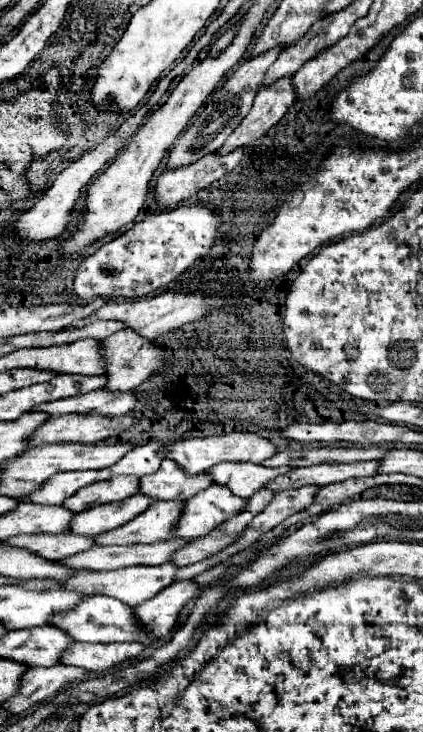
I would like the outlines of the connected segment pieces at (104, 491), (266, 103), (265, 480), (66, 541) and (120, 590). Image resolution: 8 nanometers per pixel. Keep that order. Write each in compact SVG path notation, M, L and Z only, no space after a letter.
M113 476L111 480L89 484L81 488L73 498L65 500L65 508L73 508L73 512L83 512L85 508L97 504L109 504L117 500L125 500L129 496L139 494L139 478L137 476Z
M283 76L281 80L275 80L275 84L263 86L253 102L253 108L249 114L241 120L241 124L231 132L227 142L221 148L221 154L227 154L235 148L245 148L253 144L257 138L261 138L271 126L275 126L287 108L295 102L295 86L293 76Z
M223 462L223 464L215 464L213 468L209 468L209 474L213 476L215 484L225 484L233 490L235 496L249 498L261 488L265 488L265 484L269 484L281 474L287 474L289 470L293 468L289 466L265 468L253 462Z
M33 534L33 536L13 536L7 540L7 544L25 548L29 552L35 552L43 558L49 560L65 560L73 554L85 552L89 548L95 546L95 540L89 536L81 536L81 534L61 534L61 536L53 536L53 534Z
M165 562L159 566L131 566L127 568L119 568L119 570L109 570L109 572L81 572L73 578L69 578L63 588L73 588L79 592L87 592L91 594L103 594L103 596L113 596L129 606L139 606L147 600L151 600L153 596L157 596L163 588L171 586L175 582L175 572L179 570L179 566L175 566L173 562Z

